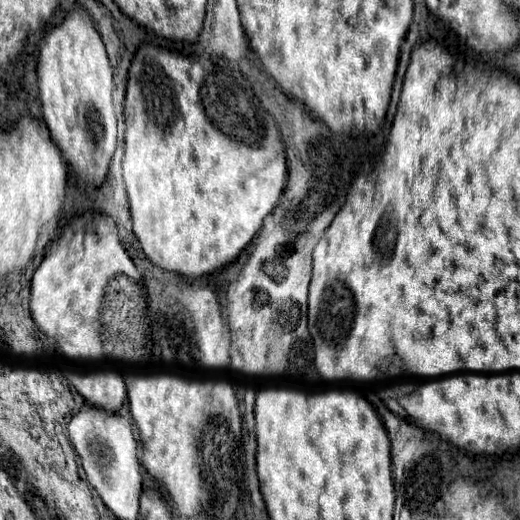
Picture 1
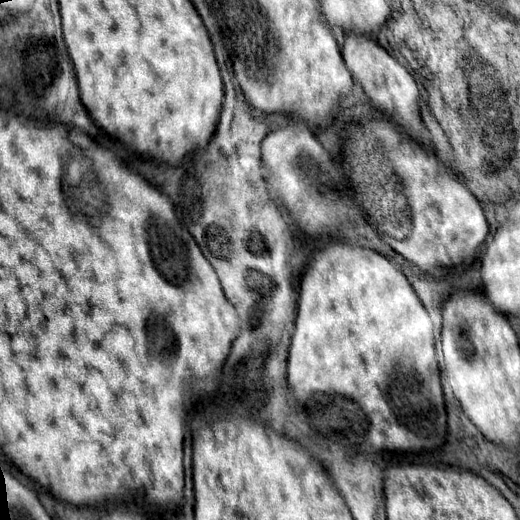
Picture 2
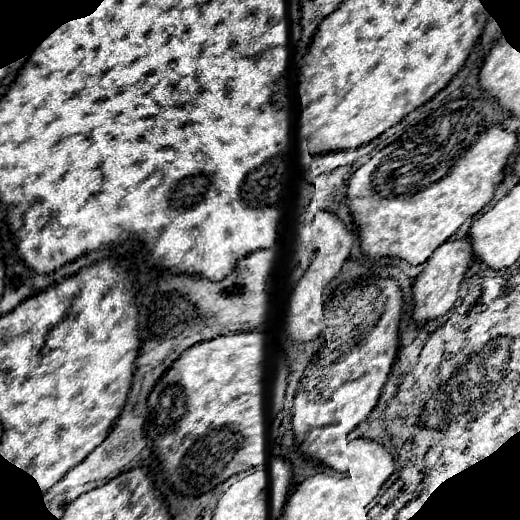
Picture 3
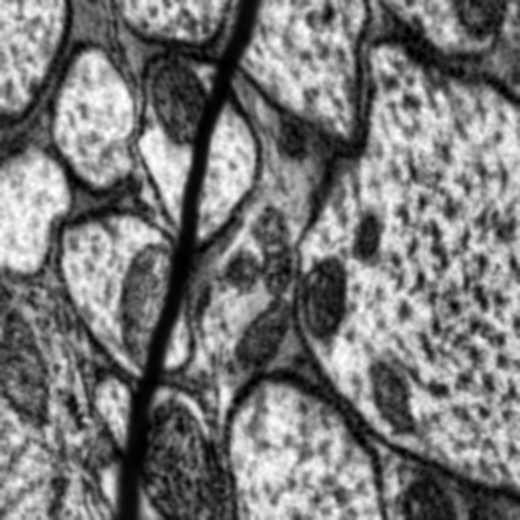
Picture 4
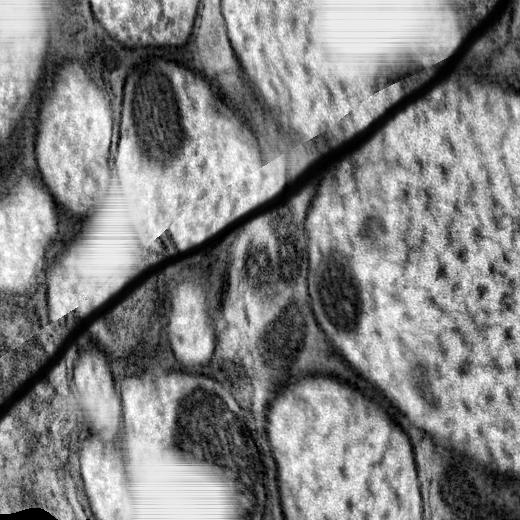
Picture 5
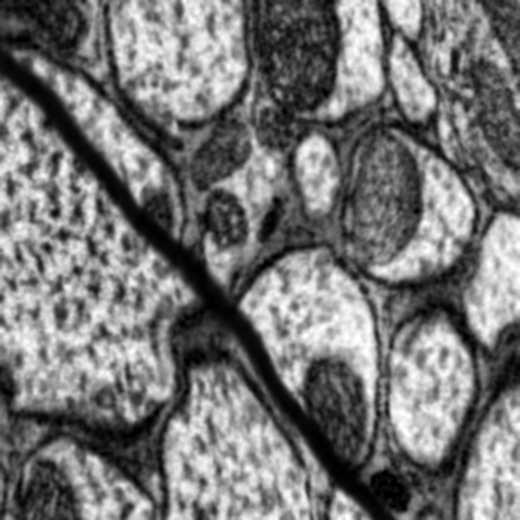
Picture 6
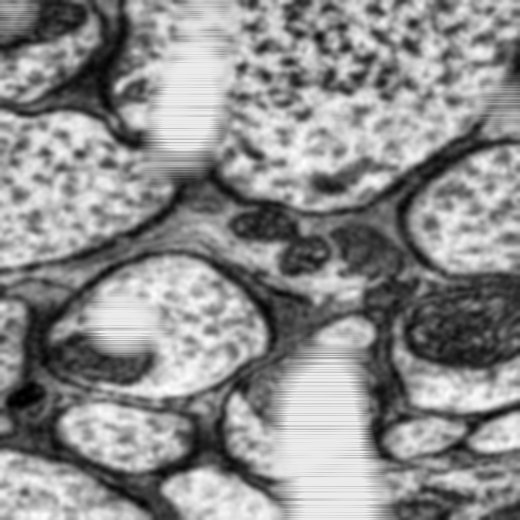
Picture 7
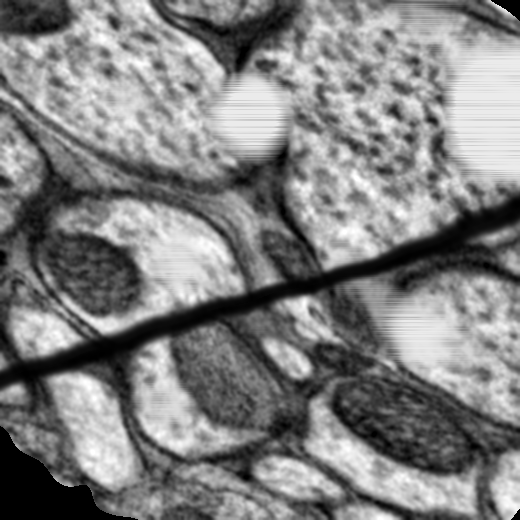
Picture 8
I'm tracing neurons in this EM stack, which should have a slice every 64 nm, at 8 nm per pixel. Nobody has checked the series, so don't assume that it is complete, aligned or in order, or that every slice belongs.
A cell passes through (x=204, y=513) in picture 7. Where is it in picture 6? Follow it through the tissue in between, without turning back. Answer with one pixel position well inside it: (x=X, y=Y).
(x=512, y=267)

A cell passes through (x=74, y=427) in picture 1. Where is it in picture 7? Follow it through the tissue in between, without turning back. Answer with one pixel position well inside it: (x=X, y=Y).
(x=517, y=429)

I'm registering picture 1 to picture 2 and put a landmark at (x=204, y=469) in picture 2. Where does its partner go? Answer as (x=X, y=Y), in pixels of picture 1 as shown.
(x=380, y=79)

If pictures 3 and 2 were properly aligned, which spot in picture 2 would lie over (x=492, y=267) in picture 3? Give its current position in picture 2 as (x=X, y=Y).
(x=386, y=20)

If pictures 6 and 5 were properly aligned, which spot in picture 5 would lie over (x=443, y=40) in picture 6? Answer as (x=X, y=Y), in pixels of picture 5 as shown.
(x=58, y=445)

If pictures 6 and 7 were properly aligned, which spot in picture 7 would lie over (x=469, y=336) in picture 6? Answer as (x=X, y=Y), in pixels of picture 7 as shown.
(x=160, y=470)

